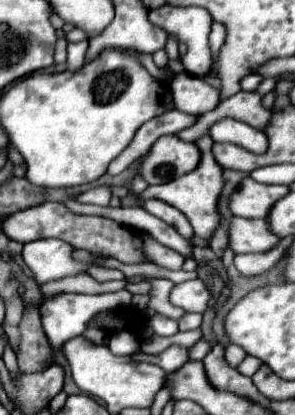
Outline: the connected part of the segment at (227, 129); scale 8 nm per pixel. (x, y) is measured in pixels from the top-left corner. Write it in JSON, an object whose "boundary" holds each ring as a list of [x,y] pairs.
{"boundary":[[[221,119],[209,129],[209,136],[215,142],[229,142],[245,147],[251,153],[267,151],[267,137],[263,131],[237,119]]]}

